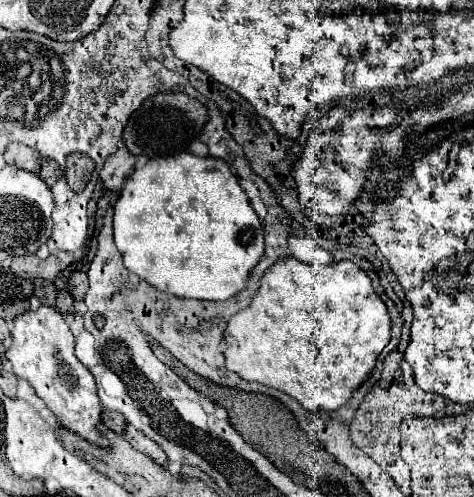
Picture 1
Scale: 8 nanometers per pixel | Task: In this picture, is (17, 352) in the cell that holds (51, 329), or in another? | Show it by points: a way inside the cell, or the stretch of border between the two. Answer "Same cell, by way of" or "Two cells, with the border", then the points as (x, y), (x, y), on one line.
Same cell, by way of (43, 344)

